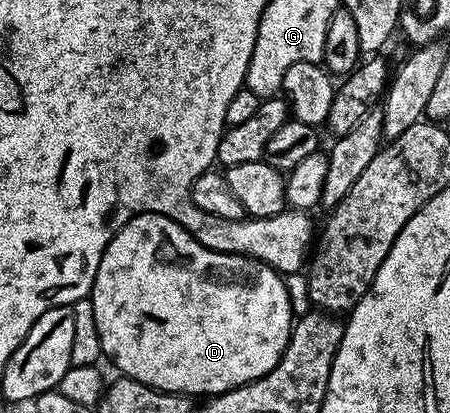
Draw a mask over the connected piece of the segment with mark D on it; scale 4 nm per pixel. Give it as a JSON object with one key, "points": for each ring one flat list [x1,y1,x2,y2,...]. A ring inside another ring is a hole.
{"points":[[150,211,144,215,134,215,123,229,119,229,113,235,112,241,107,245,103,253,103,261,99,261,99,273,95,273,95,281,91,298,95,309,95,329,99,329,99,341,101,342,101,353,106,360,110,359,118,367,120,374,127,379,134,379,143,385,153,387,156,391,170,391,176,395,188,395,198,397,216,397,224,391,234,391,236,387,247,385,251,381,263,378,283,357,283,353,289,344,289,338,293,332,295,314,293,315,293,299,289,296,289,287,281,272,274,267,257,265,253,276,246,283,224,283,221,279,212,279,205,275,205,258,207,252,205,246,183,229,171,217,156,215]]}

